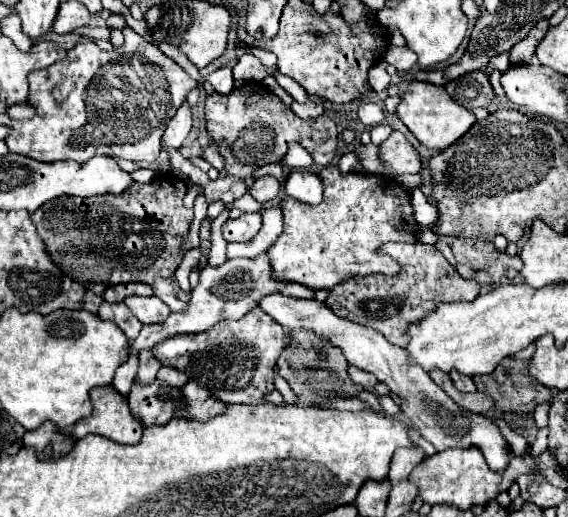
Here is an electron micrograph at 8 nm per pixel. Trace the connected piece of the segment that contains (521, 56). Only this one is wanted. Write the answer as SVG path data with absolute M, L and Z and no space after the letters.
M542 19L542 21L530 31L530 35L528 35L524 41L520 41L518 45L512 47L512 51L510 51L510 63L512 63L512 65L524 65L524 63L530 63L532 55L536 53L538 43L544 39L544 35L546 35L548 29L550 29L548 19Z

